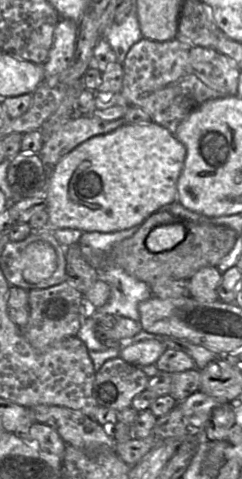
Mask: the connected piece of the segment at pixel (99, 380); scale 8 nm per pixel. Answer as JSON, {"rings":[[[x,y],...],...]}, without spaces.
{"rings":[[[121,357],[108,359],[95,372],[93,395],[99,406],[115,411],[131,407],[133,398],[147,389],[150,378]]]}

